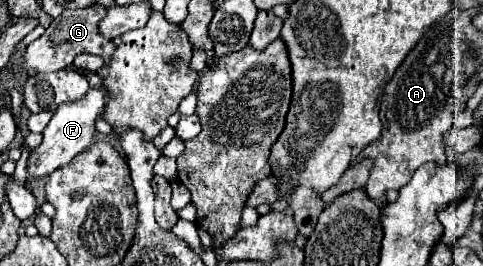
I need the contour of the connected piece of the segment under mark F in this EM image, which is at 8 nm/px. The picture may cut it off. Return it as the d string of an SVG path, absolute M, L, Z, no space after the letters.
M103 85L101 89L91 87L85 97L57 107L53 119L49 121L49 125L43 131L43 143L37 149L33 149L33 153L29 157L29 175L33 175L33 177L49 175L59 167L65 167L75 155L85 151L93 143L93 135L97 133L95 121L101 117L107 101L109 101L109 91Z

